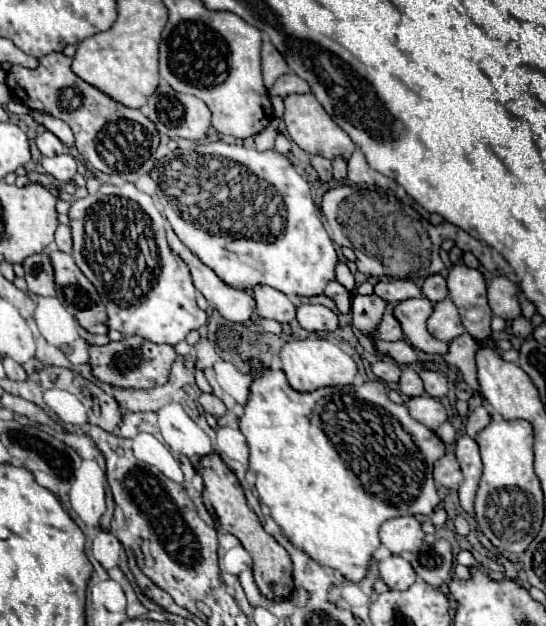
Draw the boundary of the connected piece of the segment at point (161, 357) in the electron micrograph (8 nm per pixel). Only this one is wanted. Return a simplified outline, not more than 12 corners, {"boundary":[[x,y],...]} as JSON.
{"boundary":[[142,336],[90,348],[94,376],[118,388],[168,380],[174,346]]}

